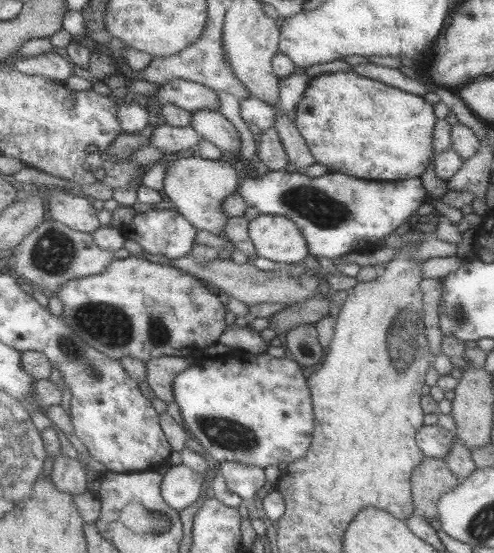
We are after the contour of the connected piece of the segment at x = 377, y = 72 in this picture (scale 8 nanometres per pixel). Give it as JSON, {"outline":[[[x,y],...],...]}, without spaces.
{"outline":[[[368,62],[352,65],[351,72],[357,73],[363,77],[368,77],[368,79],[381,81],[381,83],[401,89],[402,91],[420,95],[420,97],[424,97],[424,95],[429,92],[425,83],[419,83],[419,81],[415,81],[415,79],[403,75],[399,68],[391,68]]]}

